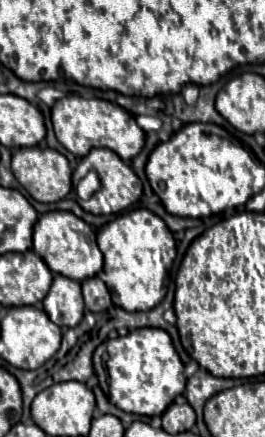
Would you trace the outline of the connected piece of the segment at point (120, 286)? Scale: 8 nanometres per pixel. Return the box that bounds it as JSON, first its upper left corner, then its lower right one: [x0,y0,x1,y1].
[98,210,176,312]

